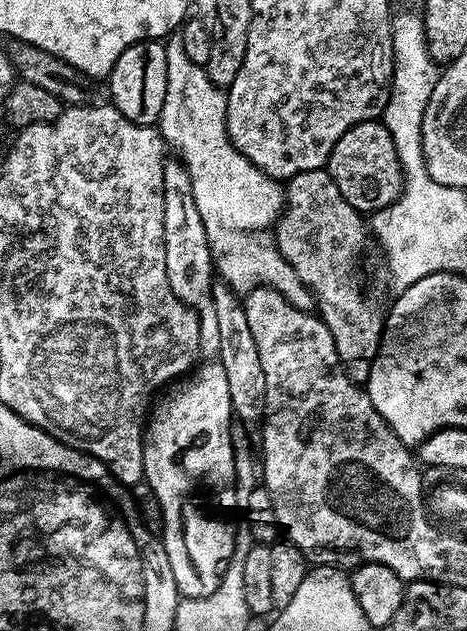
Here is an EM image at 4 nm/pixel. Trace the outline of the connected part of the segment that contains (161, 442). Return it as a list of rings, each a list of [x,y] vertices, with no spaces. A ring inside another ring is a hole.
[[[219,363],[203,364],[194,367],[180,383],[170,387],[160,397],[161,401],[158,399],[152,405],[147,435],[143,440],[143,480],[151,486],[161,507],[165,553],[171,562],[171,574],[175,578],[177,591],[185,598],[209,596],[219,586],[221,573],[233,558],[235,543],[235,528],[229,525],[225,512],[231,511],[233,503],[239,500],[233,474],[233,443],[229,433],[229,422],[234,419],[234,414],[231,394],[227,390],[227,374],[223,374],[223,366]]]

